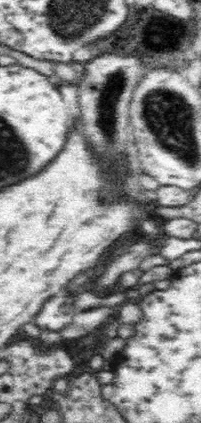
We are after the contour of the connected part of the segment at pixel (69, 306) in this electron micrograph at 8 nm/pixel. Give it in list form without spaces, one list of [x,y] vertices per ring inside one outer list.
[[[59,294],[46,301],[34,322],[38,324],[40,330],[59,332],[74,319],[78,312],[73,299]]]

